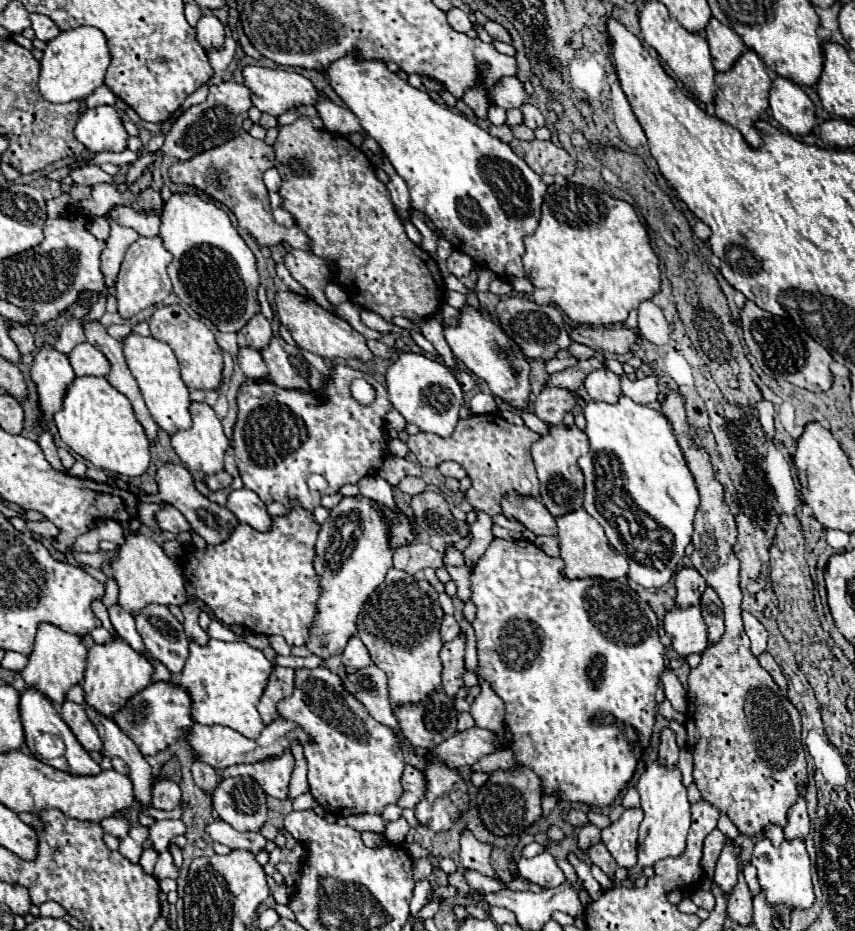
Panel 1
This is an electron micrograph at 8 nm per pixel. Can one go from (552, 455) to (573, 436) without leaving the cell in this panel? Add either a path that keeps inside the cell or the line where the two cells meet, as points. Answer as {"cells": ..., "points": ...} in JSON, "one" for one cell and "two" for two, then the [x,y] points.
{"cells":"one","points":[[561,443]]}

